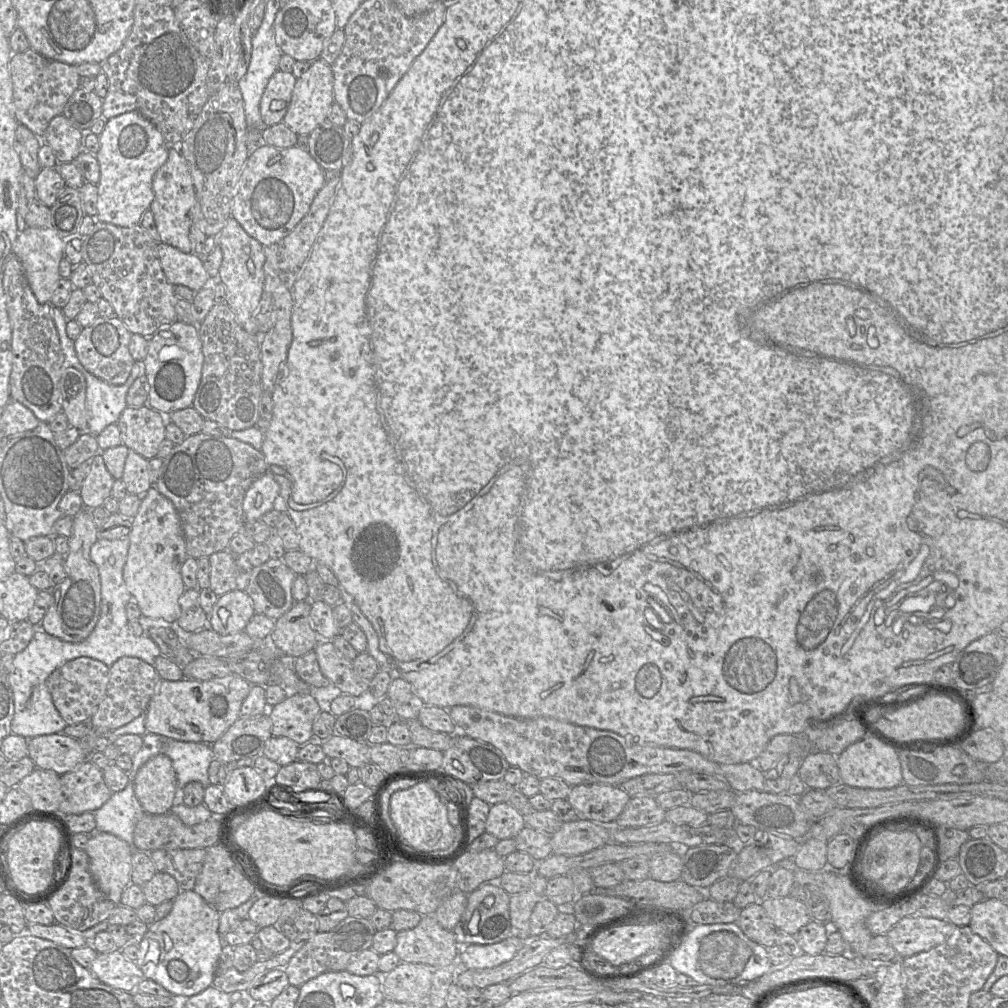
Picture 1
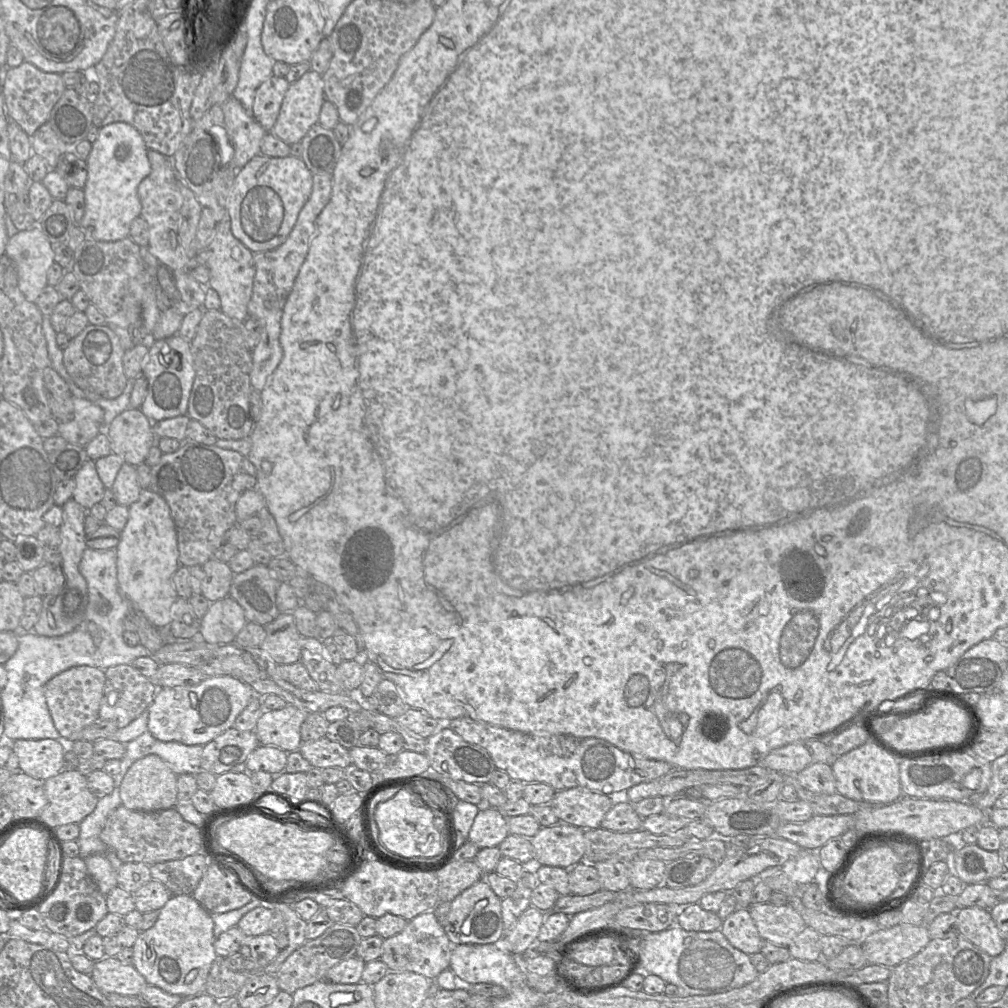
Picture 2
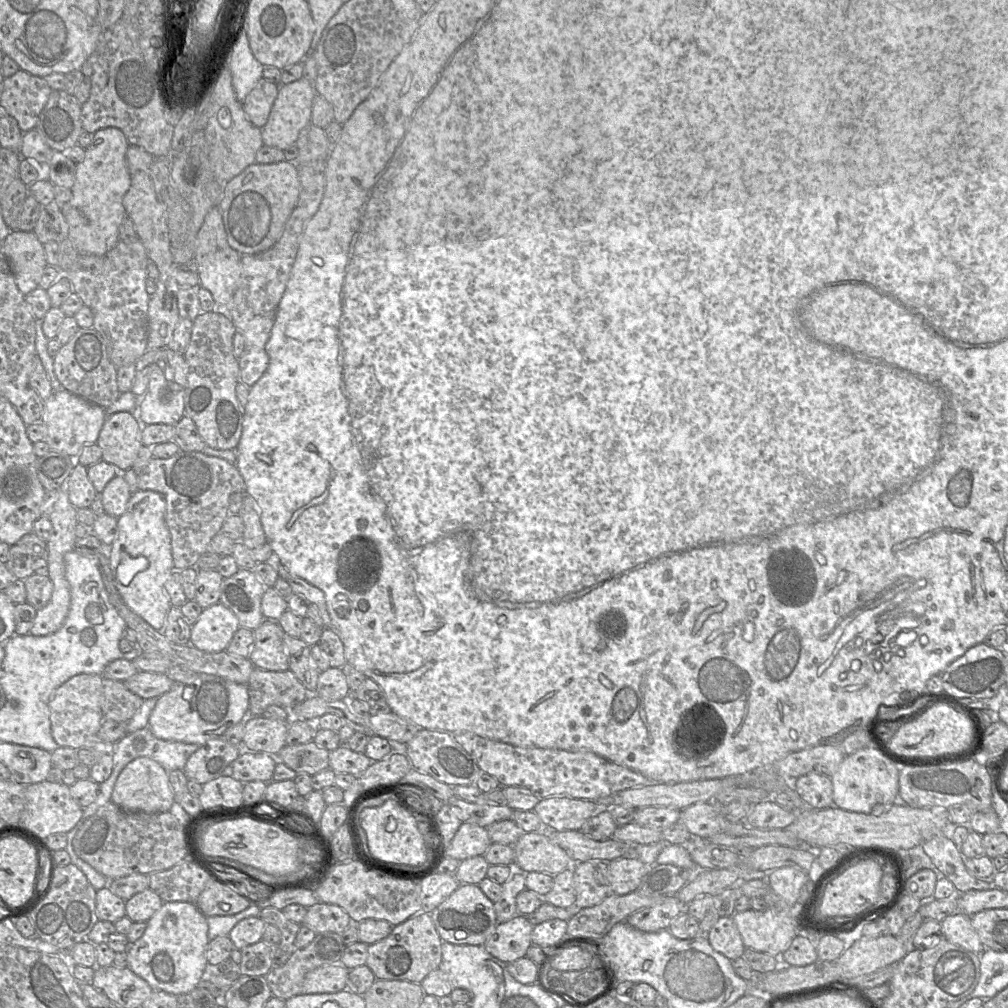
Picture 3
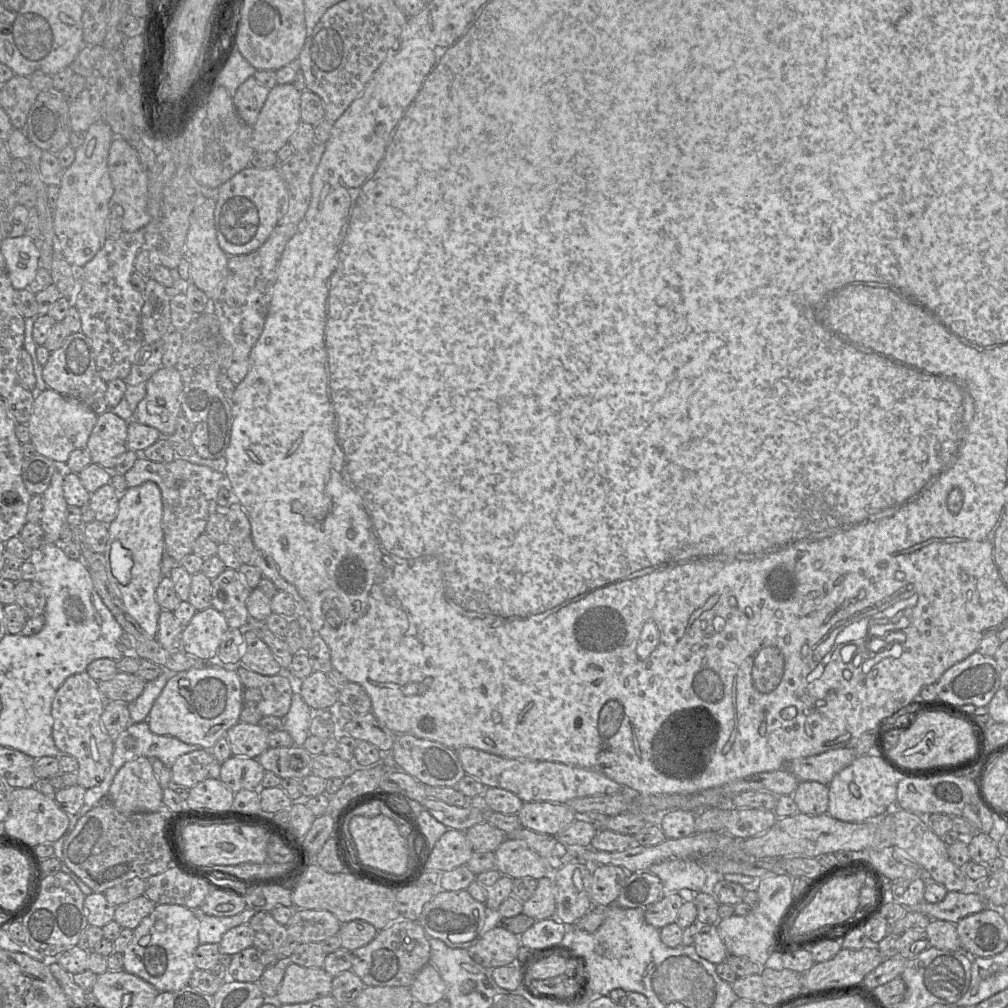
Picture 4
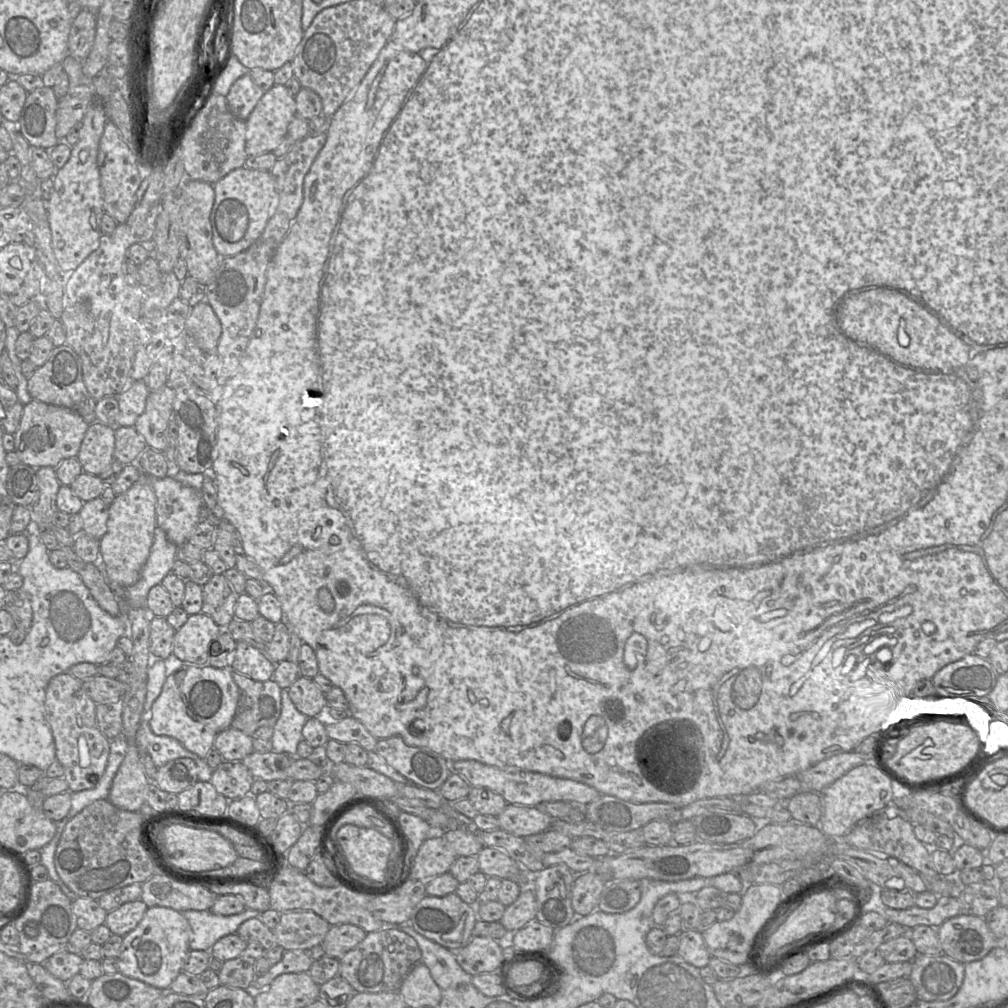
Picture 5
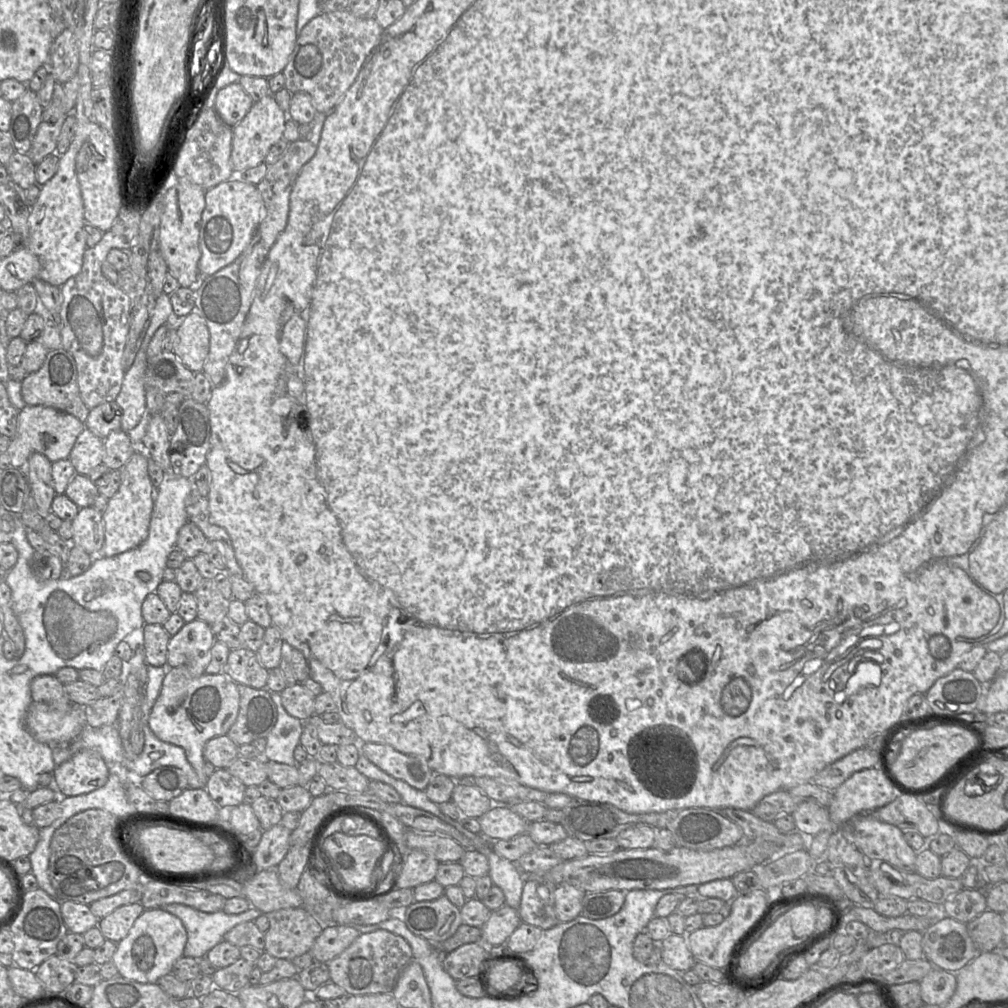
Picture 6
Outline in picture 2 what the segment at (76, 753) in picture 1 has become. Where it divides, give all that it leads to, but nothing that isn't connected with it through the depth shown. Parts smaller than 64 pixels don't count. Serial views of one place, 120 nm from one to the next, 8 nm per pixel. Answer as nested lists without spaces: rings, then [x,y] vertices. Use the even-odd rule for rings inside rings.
[[[54,739],[10,742],[18,757],[19,771],[35,779],[47,780],[65,769],[63,745]]]

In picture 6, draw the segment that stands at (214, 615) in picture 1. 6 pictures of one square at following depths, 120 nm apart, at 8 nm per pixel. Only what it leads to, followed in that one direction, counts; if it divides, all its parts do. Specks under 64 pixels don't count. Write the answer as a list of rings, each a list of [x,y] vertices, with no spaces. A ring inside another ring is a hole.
[[[195,619],[185,623],[169,640],[168,667],[186,667],[193,676],[204,674],[215,641],[211,626],[206,622]]]

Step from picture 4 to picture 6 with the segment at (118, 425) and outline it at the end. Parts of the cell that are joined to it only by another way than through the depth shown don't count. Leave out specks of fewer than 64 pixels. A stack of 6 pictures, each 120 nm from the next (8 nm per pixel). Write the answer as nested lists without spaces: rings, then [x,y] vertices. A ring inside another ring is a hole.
[[[85,428],[77,437],[68,459],[76,474],[88,476],[92,469],[102,464],[104,440]]]

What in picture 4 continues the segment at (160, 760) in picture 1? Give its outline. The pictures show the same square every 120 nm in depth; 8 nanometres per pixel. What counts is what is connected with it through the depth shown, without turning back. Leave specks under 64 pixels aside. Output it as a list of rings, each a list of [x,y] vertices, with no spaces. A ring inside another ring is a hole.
[[[140,756],[125,763],[116,773],[108,799],[122,814],[163,810],[163,788],[148,758]]]

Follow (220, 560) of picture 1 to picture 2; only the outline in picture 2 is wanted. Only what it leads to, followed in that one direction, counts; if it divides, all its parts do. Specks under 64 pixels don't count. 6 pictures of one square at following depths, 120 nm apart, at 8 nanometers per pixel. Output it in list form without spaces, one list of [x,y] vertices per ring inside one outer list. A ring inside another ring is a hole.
[[[211,558],[202,565],[202,568],[205,577],[201,585],[201,594],[210,602],[229,596],[230,586],[235,574],[228,563]]]

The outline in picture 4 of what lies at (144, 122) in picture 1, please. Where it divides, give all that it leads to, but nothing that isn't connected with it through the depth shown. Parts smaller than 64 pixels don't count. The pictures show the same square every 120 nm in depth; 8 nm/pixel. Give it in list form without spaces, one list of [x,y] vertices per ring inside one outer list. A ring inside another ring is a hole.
[[[105,122],[92,124],[83,144],[76,148],[74,162],[65,169],[53,212],[53,228],[63,258],[82,267],[103,247],[107,240],[106,226],[110,216],[109,202],[114,188],[108,169],[108,156],[115,134]]]

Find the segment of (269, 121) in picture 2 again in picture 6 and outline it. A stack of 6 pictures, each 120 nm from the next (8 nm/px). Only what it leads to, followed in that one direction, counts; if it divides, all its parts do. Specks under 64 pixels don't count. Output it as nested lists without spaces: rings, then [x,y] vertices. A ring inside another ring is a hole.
[[[232,83],[218,92],[214,109],[225,124],[234,127],[254,103],[240,83]]]

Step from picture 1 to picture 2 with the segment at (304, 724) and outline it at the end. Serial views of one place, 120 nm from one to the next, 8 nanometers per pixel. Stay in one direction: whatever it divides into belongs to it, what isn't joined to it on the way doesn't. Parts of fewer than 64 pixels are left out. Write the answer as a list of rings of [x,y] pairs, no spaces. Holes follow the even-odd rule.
[[[290,704],[279,710],[264,711],[254,729],[259,744],[277,747],[286,753],[299,750],[303,743],[300,728],[308,714]]]

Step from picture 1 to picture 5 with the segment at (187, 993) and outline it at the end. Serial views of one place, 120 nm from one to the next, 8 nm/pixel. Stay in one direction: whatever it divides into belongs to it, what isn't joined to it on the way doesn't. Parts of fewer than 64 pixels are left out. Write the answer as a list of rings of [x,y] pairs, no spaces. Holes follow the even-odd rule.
[[[162,906],[148,907],[138,925],[123,936],[117,957],[118,972],[163,991],[169,991],[172,982],[183,972],[190,952],[191,933],[191,926],[180,911]]]

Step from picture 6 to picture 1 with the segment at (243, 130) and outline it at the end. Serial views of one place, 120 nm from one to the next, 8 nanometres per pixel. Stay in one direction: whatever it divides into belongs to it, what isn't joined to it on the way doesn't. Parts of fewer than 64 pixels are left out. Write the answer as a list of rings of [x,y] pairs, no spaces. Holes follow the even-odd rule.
[[[318,58],[293,88],[283,123],[297,135],[309,135],[327,121],[334,103],[334,77],[331,65]]]

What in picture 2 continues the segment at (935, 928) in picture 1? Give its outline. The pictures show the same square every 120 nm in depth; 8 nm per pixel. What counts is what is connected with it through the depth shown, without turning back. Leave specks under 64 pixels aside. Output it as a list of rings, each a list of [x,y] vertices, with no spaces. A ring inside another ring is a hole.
[[[898,924],[879,929],[860,946],[868,964],[892,969],[918,954],[930,941],[927,926]]]

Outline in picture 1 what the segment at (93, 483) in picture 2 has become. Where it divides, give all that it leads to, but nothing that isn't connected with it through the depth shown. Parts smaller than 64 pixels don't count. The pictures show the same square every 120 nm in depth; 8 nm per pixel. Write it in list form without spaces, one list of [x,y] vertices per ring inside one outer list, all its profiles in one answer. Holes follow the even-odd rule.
[[[102,454],[95,455],[90,461],[88,475],[79,491],[85,509],[102,507],[104,501],[111,497],[115,479],[107,470]]]

